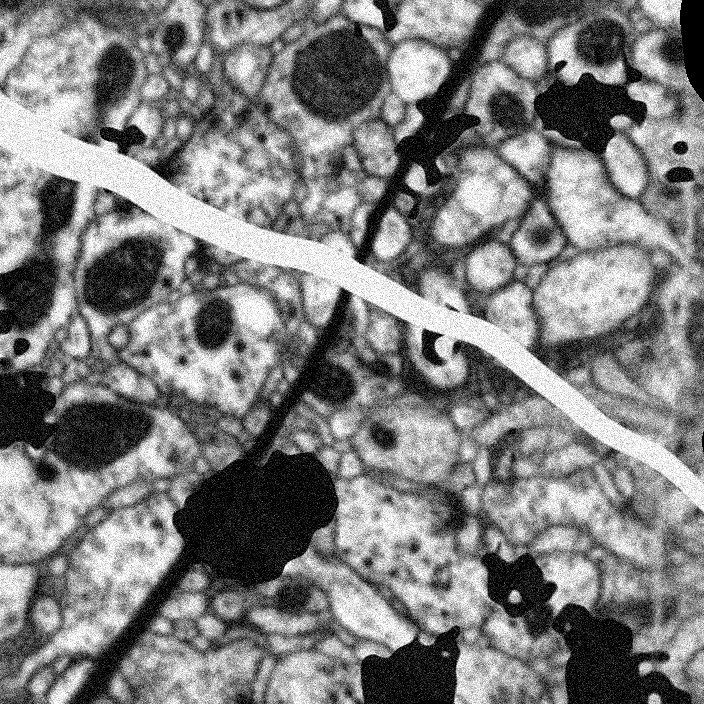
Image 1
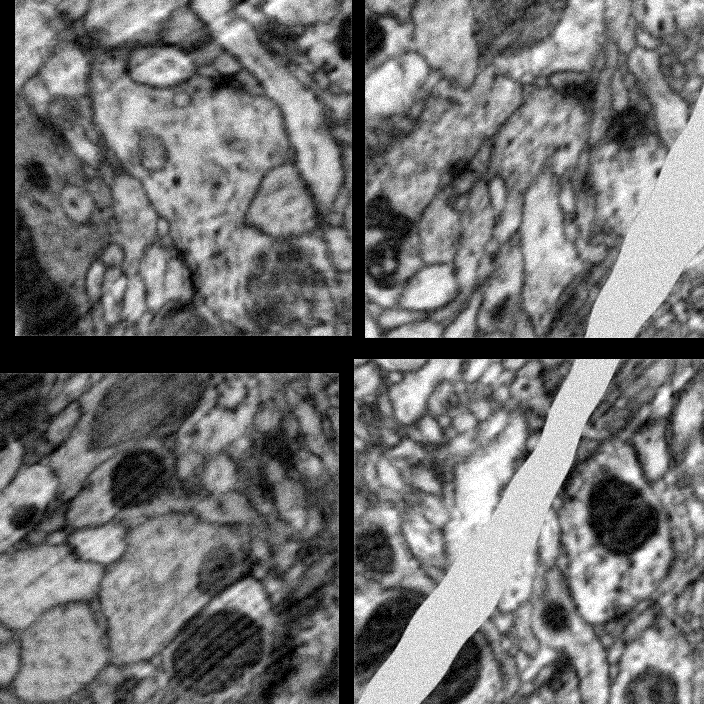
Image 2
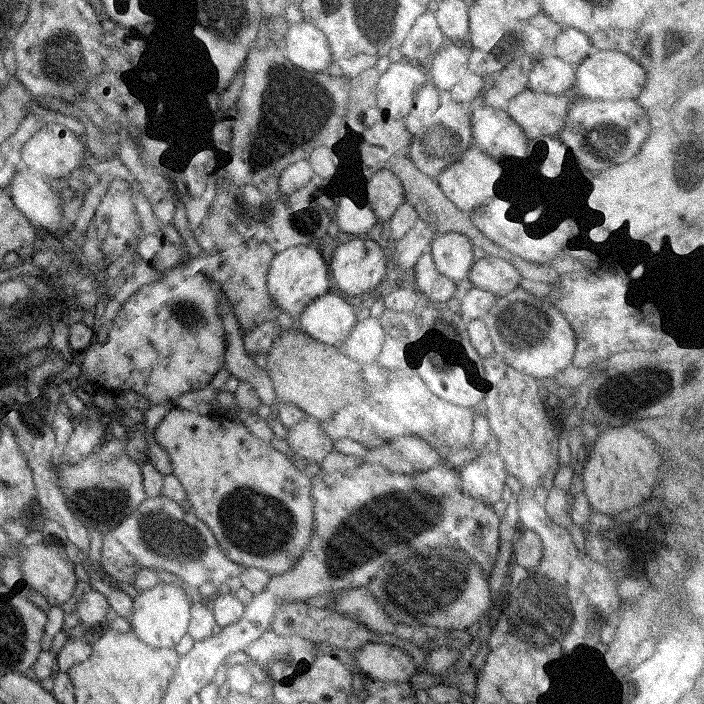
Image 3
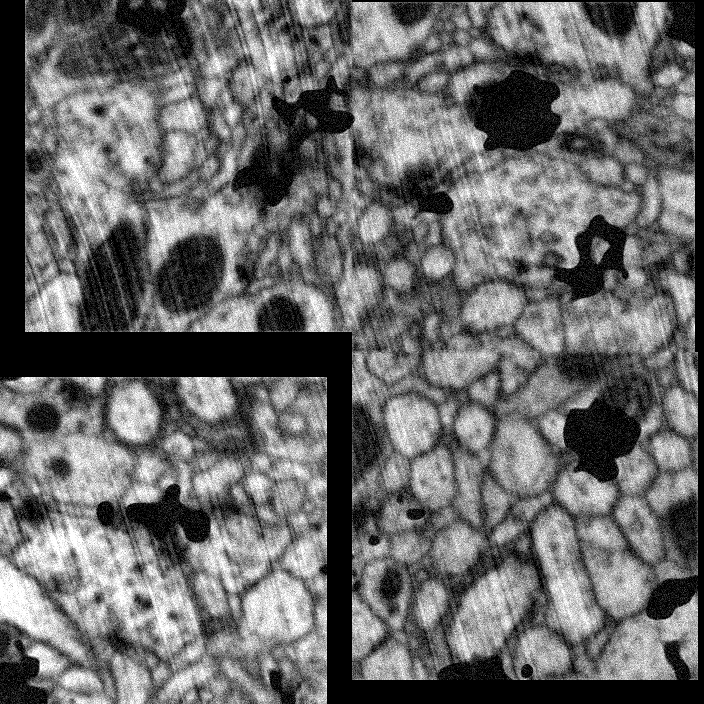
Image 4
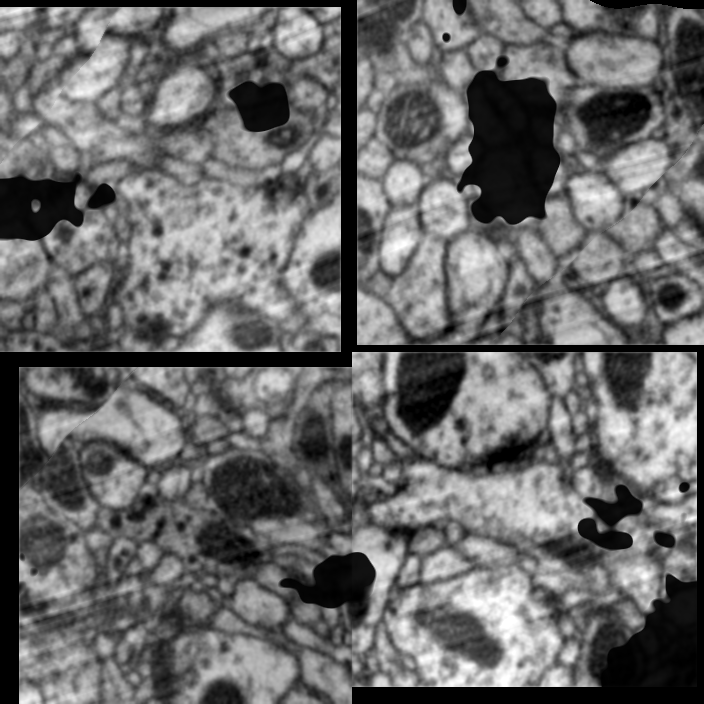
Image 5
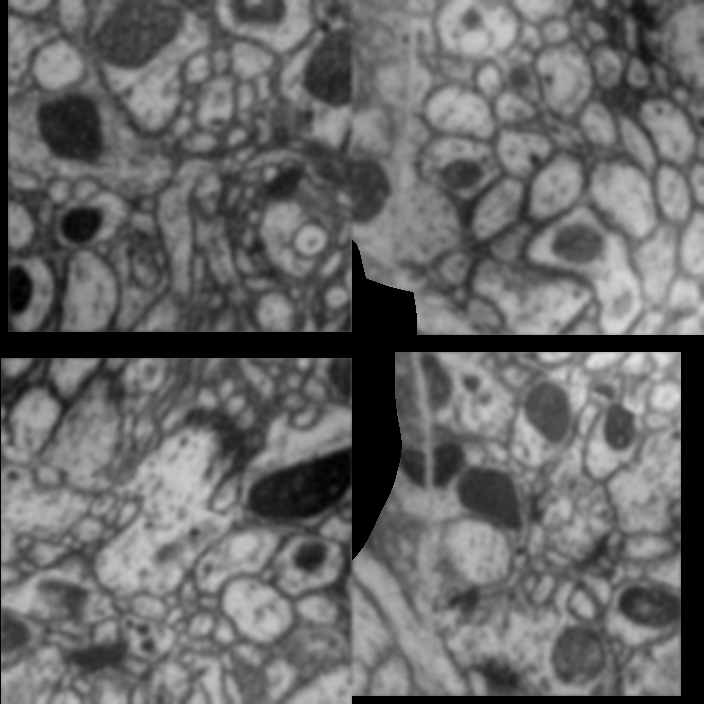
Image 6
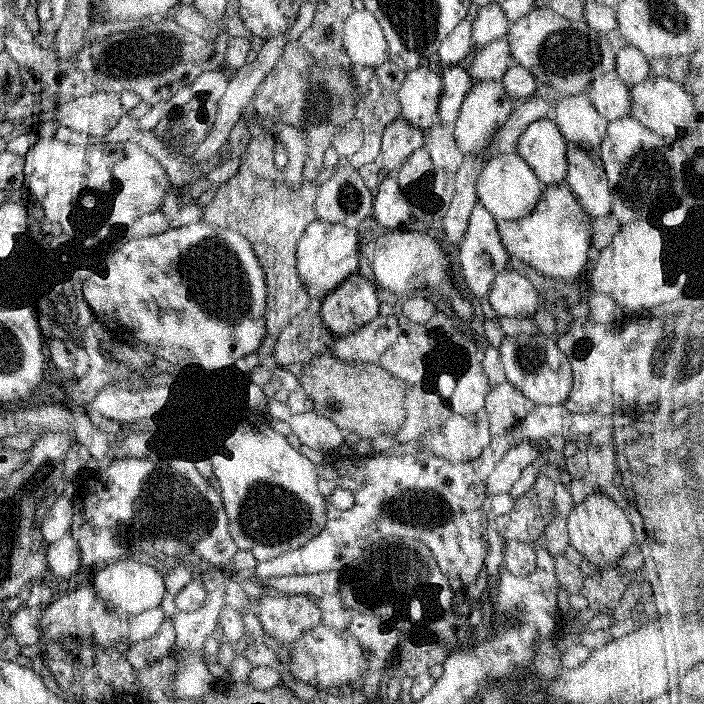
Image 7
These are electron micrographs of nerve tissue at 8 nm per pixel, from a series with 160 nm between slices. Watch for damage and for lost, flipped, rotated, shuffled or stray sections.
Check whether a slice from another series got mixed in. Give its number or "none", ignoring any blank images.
2

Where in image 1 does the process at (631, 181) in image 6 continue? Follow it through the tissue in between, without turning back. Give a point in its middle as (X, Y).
(499, 104)

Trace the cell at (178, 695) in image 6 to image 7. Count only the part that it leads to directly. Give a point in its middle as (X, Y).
(284, 617)

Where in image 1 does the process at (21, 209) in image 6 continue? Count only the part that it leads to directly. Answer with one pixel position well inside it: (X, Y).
(388, 233)

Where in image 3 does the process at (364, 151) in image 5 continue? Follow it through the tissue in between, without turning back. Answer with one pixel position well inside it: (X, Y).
(550, 75)

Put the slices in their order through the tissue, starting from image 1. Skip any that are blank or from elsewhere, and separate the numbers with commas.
1, 4, 5, 7, 3, 6

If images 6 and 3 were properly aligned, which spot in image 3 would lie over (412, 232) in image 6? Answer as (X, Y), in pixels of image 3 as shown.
(652, 195)

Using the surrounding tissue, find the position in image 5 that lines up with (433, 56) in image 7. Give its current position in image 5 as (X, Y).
(581, 161)

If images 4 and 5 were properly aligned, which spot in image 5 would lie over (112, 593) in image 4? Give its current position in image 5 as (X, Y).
(190, 276)

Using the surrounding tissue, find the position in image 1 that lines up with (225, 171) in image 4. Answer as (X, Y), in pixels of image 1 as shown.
(167, 150)

